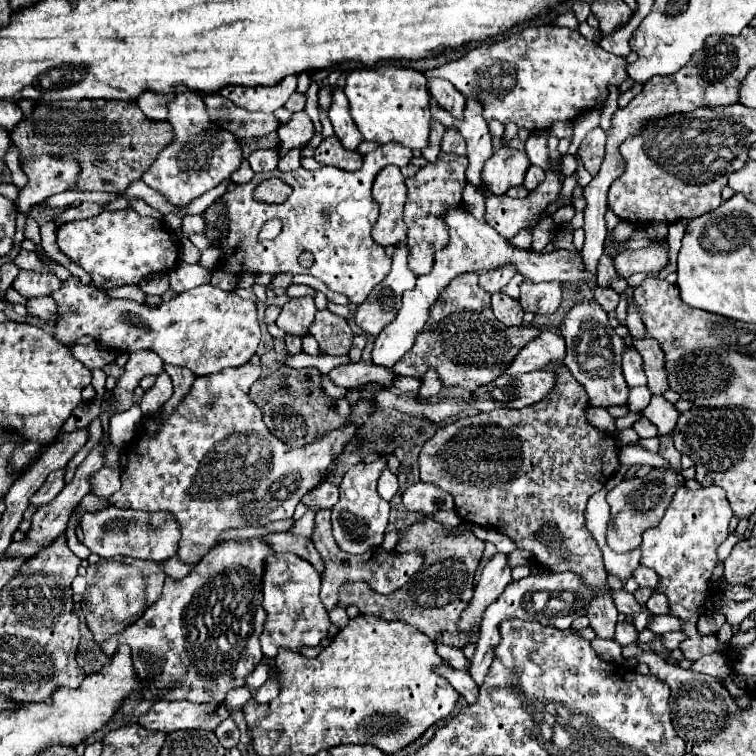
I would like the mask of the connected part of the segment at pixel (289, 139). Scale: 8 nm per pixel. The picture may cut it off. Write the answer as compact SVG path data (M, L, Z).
M296 112L296 114L292 114L292 118L286 124L282 124L278 128L278 136L280 136L278 152L282 156L292 148L306 146L310 142L310 138L314 136L314 124L310 122L308 114Z

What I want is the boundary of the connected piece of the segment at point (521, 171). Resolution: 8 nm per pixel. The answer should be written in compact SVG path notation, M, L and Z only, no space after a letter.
M498 148L492 158L486 160L482 170L482 186L494 196L502 196L508 188L520 186L530 166L526 152L512 148Z

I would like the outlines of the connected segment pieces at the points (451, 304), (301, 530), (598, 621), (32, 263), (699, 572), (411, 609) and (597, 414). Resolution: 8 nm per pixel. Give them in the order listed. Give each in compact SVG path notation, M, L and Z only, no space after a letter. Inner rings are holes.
M474 272L460 274L458 278L454 278L450 282L450 286L446 286L446 290L442 290L442 294L438 296L438 302L430 308L430 322L426 322L426 330L422 330L422 334L418 334L418 338L414 340L414 346L404 354L404 358L400 358L394 364L394 372L400 376L422 378L422 374L428 368L436 368L442 376L444 386L462 386L462 388L474 392L478 386L484 386L484 384L492 382L494 378L498 378L500 374L504 374L508 364L516 358L516 354L538 334L540 334L540 330L534 326L508 328L508 326L500 324L492 314L490 294L478 286L478 274L474 274Z
M308 510L300 520L296 520L296 524L290 532L298 534L298 536L304 536L304 538L310 538L312 532L314 532L314 516L316 516L316 512Z
M608 594L598 596L598 600L588 606L586 616L590 618L590 628L596 632L596 636L614 638L614 626L618 620L618 610L616 610L616 606Z
M20 250L18 256L14 258L14 264L22 270L30 270L30 268L36 268L36 272L52 272L52 268L44 266L42 262L38 262L38 256L36 252L28 252L28 250Z
M708 486L702 490L690 490L690 488L678 488L678 492L672 498L672 504L668 506L662 522L650 530L644 532L642 540L642 564L652 568L660 582L656 586L656 592L664 594L668 598L668 614L682 620L682 632L686 638L680 644L680 650L686 660L698 660L706 654L726 654L732 656L734 648L730 642L720 642L716 634L702 636L698 632L698 618L702 616L702 608L708 600L712 600L712 588L710 578L712 570L718 564L716 550L718 546L728 538L728 524L732 518L732 508L728 504L726 494L718 486Z
M422 518L420 522L402 528L400 540L394 549L394 553L418 551L424 553L424 564L394 594L378 594L368 588L366 582L344 582L340 590L340 606L356 604L362 614L374 614L382 620L402 620L406 624L412 624L414 628L422 630L430 640L446 642L450 646L466 646L468 642L474 642L468 634L460 634L456 624L466 608L466 604L472 598L474 590L474 572L480 564L484 550L484 542L474 536L472 530L452 530L438 524L434 518Z
M588 408L586 410L586 416L590 420L592 426L596 426L598 430L606 432L606 434L614 434L616 432L616 426L614 426L614 418L608 414L608 410L598 410L598 408Z

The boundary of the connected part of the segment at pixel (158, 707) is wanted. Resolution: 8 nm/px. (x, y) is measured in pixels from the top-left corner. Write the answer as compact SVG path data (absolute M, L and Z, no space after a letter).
M156 702L138 724L156 732L174 730L216 730L230 714L224 704L194 704L194 702Z

